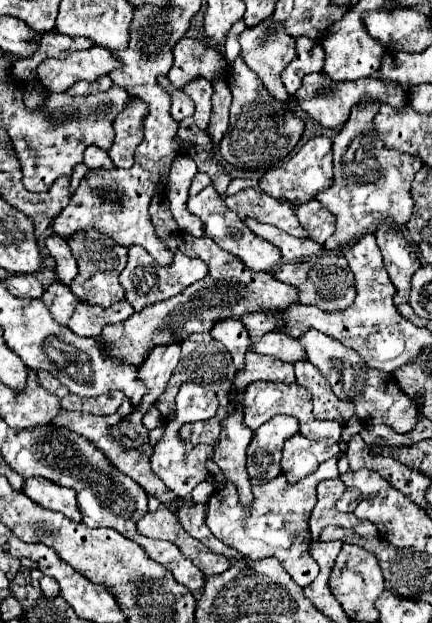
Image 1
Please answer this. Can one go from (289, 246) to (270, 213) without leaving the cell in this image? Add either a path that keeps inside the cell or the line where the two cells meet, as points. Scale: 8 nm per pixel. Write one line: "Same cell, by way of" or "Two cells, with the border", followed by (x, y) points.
Two cells, with the border (240, 216), (251, 217), (252, 220), (257, 220), (259, 223), (274, 225), (296, 238), (308, 238)

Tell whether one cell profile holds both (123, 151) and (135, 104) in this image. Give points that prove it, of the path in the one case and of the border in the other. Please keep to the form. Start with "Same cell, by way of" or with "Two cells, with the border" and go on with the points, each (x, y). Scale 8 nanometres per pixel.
Same cell, by way of (133, 139)

